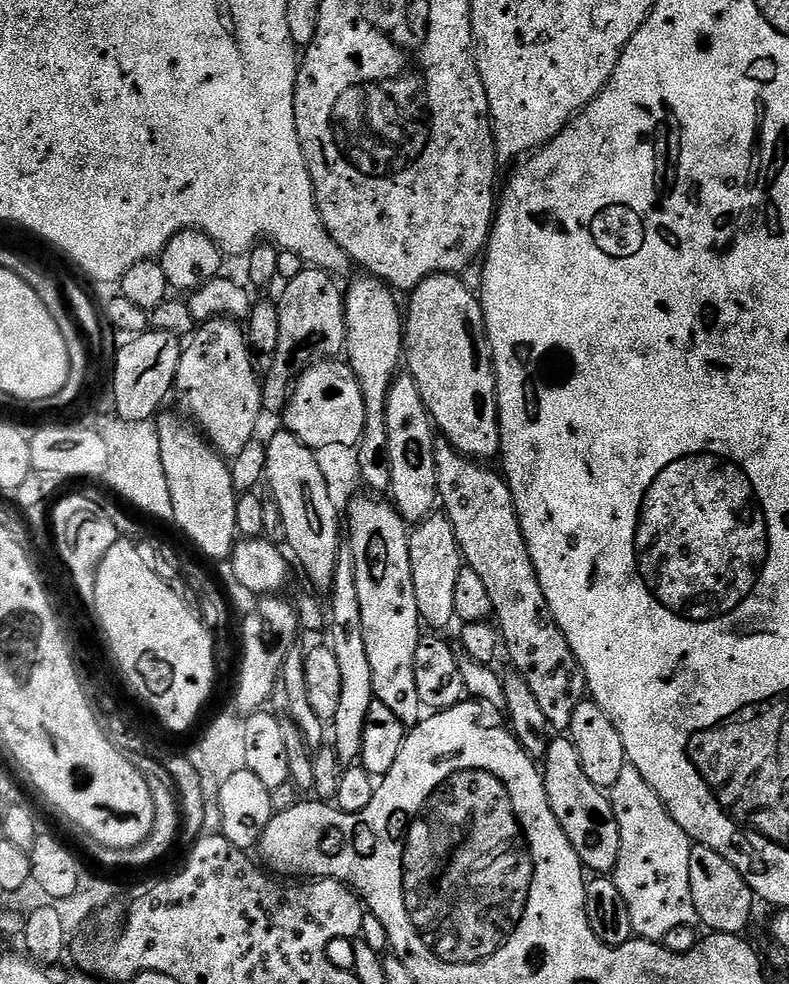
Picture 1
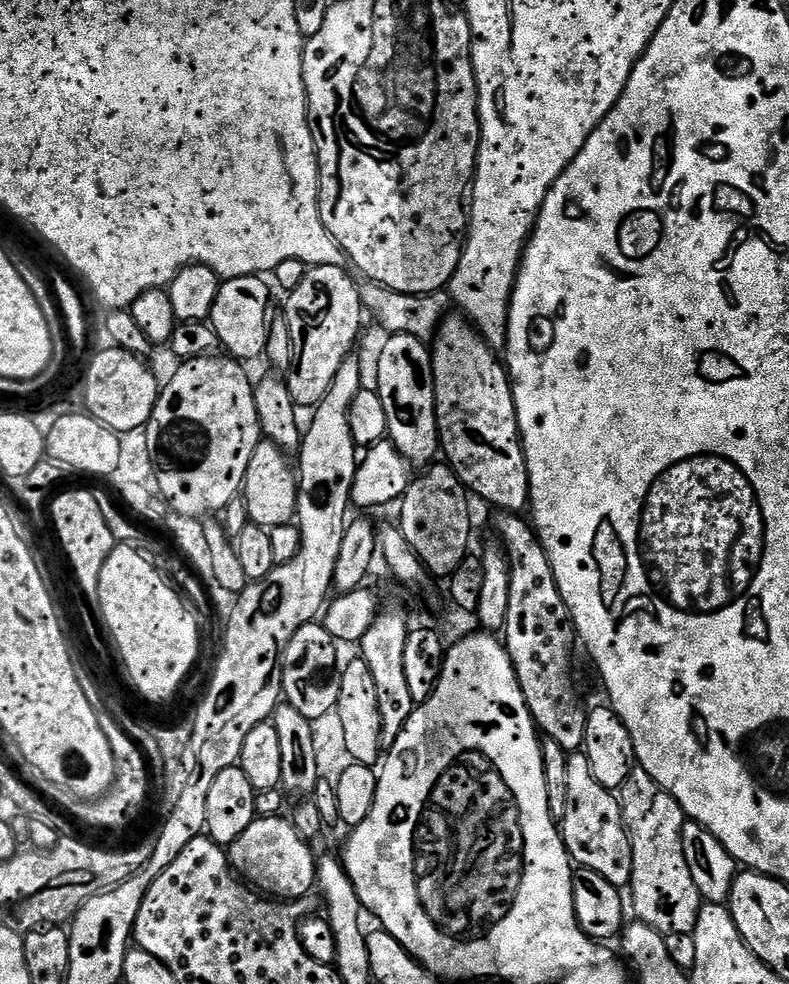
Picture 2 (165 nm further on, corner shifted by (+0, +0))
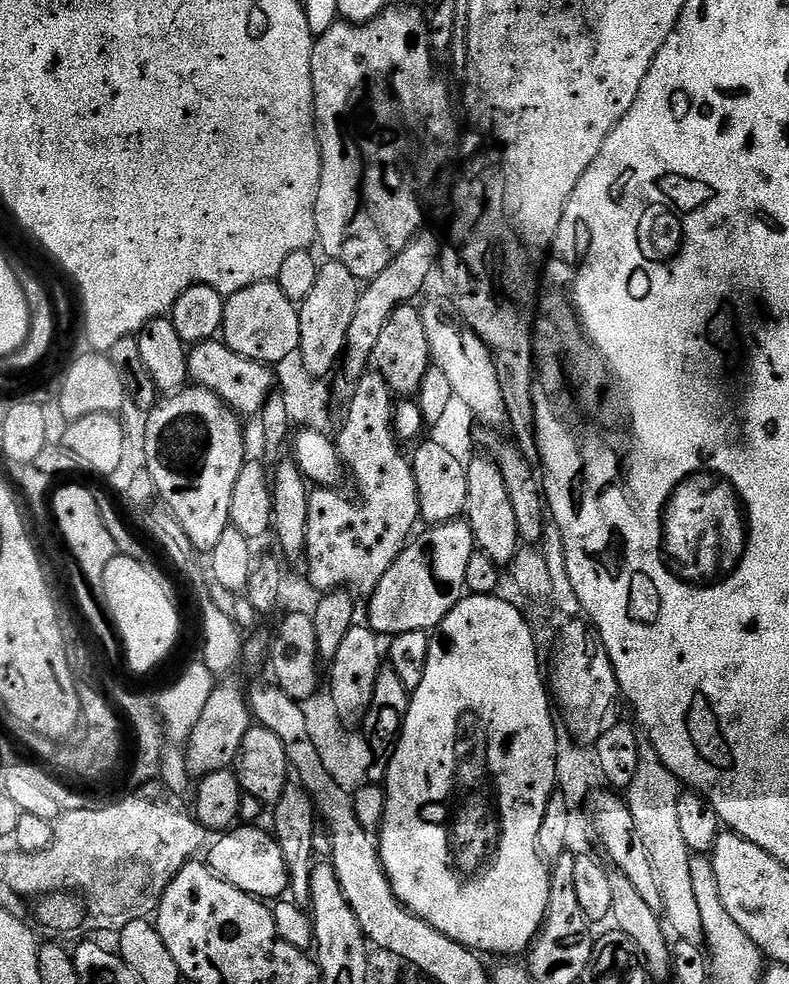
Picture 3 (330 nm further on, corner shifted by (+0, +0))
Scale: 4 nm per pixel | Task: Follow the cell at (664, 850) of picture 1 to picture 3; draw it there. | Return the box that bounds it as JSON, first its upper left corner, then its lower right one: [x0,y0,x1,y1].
[626,734,703,945]

